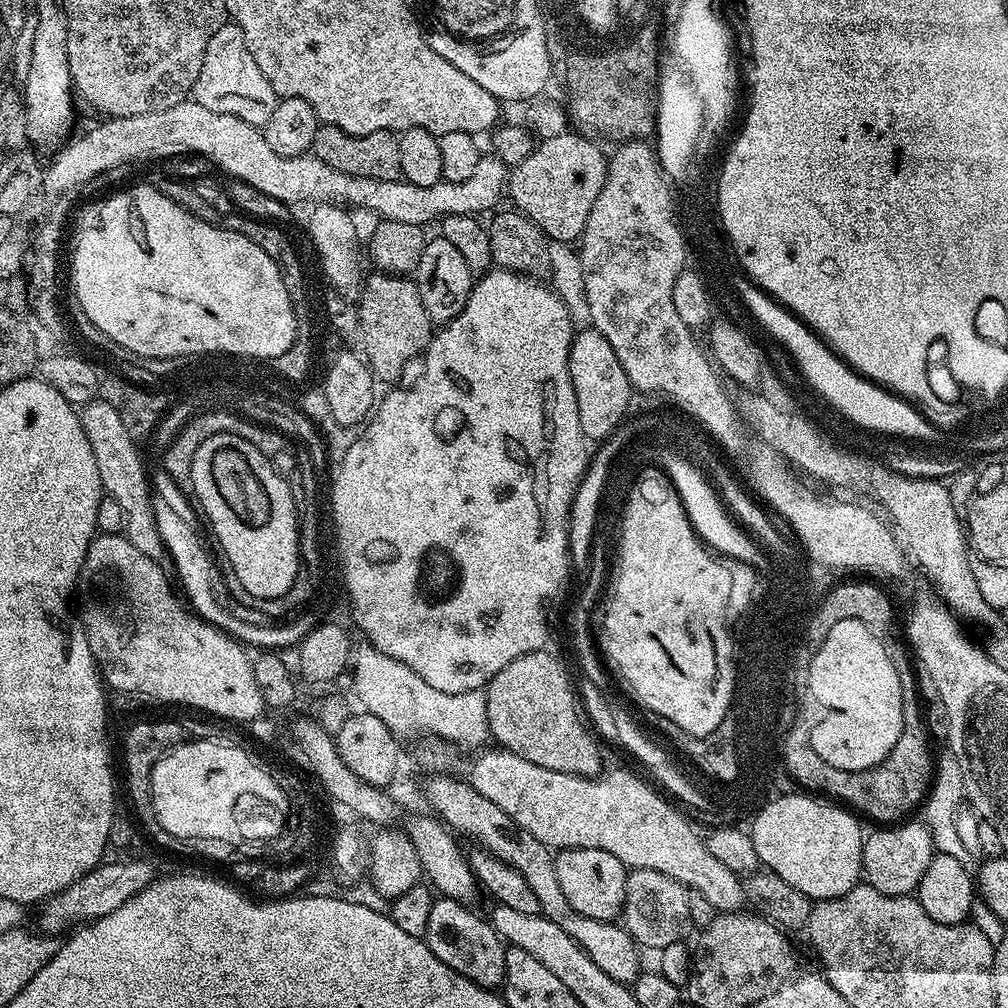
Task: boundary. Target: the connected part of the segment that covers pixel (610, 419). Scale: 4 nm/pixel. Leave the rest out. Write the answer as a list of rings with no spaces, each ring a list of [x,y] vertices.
[[[585,326],[573,335],[568,373],[572,379],[572,398],[578,406],[581,437],[588,442],[607,439],[629,415],[628,403],[634,397],[634,389],[626,378],[626,370],[622,370],[622,362],[618,362],[618,354],[614,354],[614,346],[602,338],[597,328]]]

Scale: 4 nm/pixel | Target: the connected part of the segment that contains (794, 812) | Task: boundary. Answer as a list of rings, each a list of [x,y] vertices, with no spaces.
[[[804,794],[800,800],[784,800],[760,817],[760,825],[754,826],[754,850],[758,850],[761,865],[767,871],[778,874],[778,878],[790,882],[794,890],[806,894],[814,902],[833,900],[861,883],[866,836],[863,831],[860,833],[859,822],[847,807]]]

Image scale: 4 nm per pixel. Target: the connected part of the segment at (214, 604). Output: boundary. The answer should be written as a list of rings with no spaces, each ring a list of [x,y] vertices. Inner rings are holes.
[[[157,514],[156,525],[158,534],[162,534],[162,542],[166,550],[172,556],[172,561],[176,567],[174,573],[175,579],[180,579],[180,584],[184,587],[183,595],[190,605],[191,611],[195,615],[205,619],[210,624],[215,624],[221,632],[227,632],[233,640],[244,646],[251,646],[253,649],[260,650],[260,642],[268,642],[267,627],[251,627],[246,621],[240,621],[236,617],[235,611],[227,610],[216,601],[216,592],[212,589],[212,568],[214,569],[214,560],[208,557],[208,552],[204,547],[205,541],[201,540],[172,540],[172,528],[168,524],[162,524],[162,514]]]

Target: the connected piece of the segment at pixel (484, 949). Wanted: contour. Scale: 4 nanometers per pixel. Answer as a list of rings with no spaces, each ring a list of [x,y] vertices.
[[[447,898],[433,899],[430,906],[430,918],[426,921],[426,934],[422,938],[428,949],[450,970],[470,978],[483,988],[497,989],[504,982],[506,974],[506,947],[499,934],[476,912],[471,912],[467,903]]]

